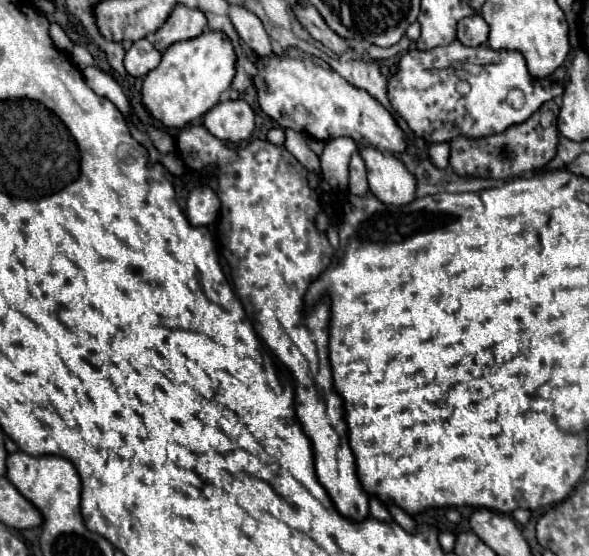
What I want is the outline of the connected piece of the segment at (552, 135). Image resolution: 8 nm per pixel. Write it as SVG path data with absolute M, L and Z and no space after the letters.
M546 101L524 123L508 127L504 133L494 133L480 139L460 135L450 141L450 167L460 177L486 177L486 179L512 179L530 173L534 169L540 169L548 165L556 155L558 145L556 117L558 117L556 101Z

